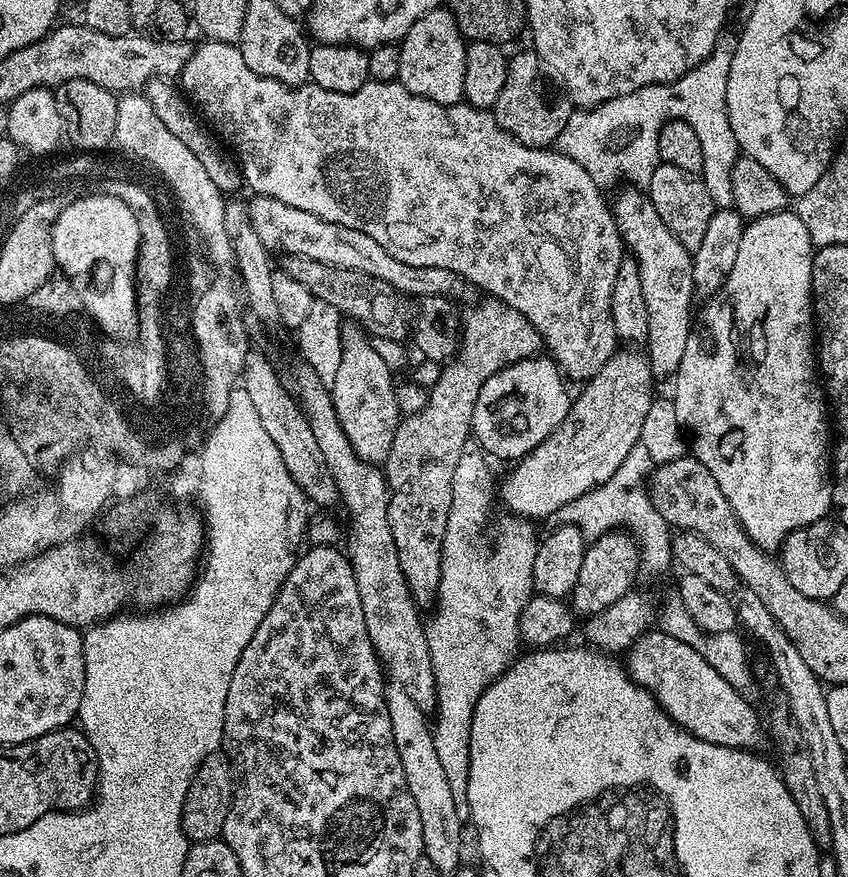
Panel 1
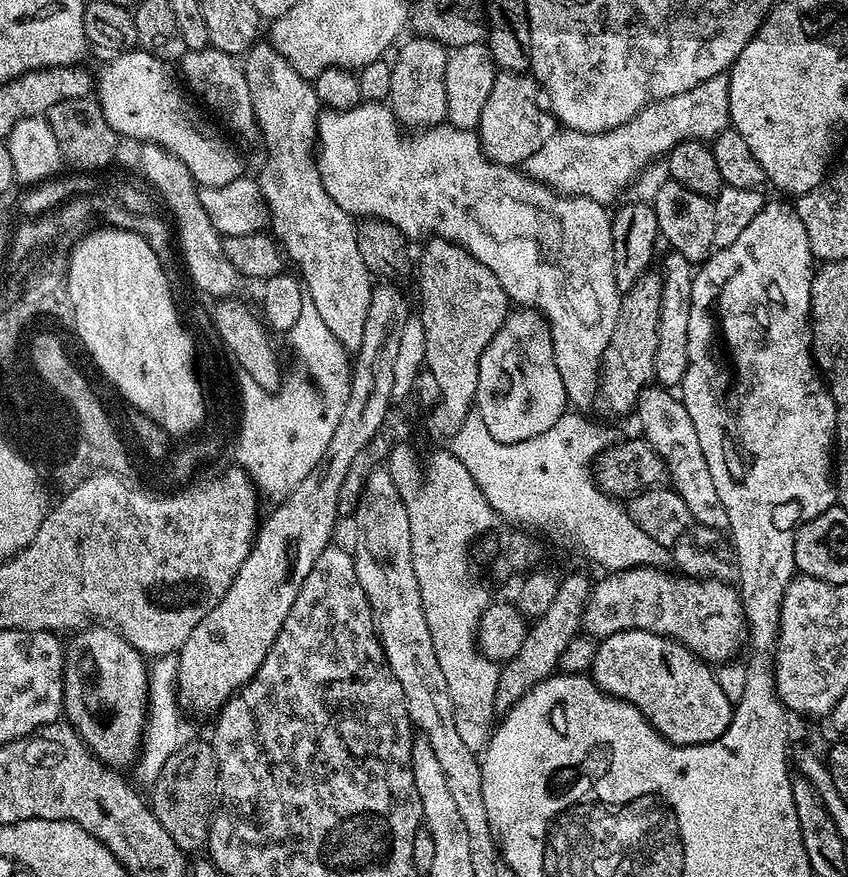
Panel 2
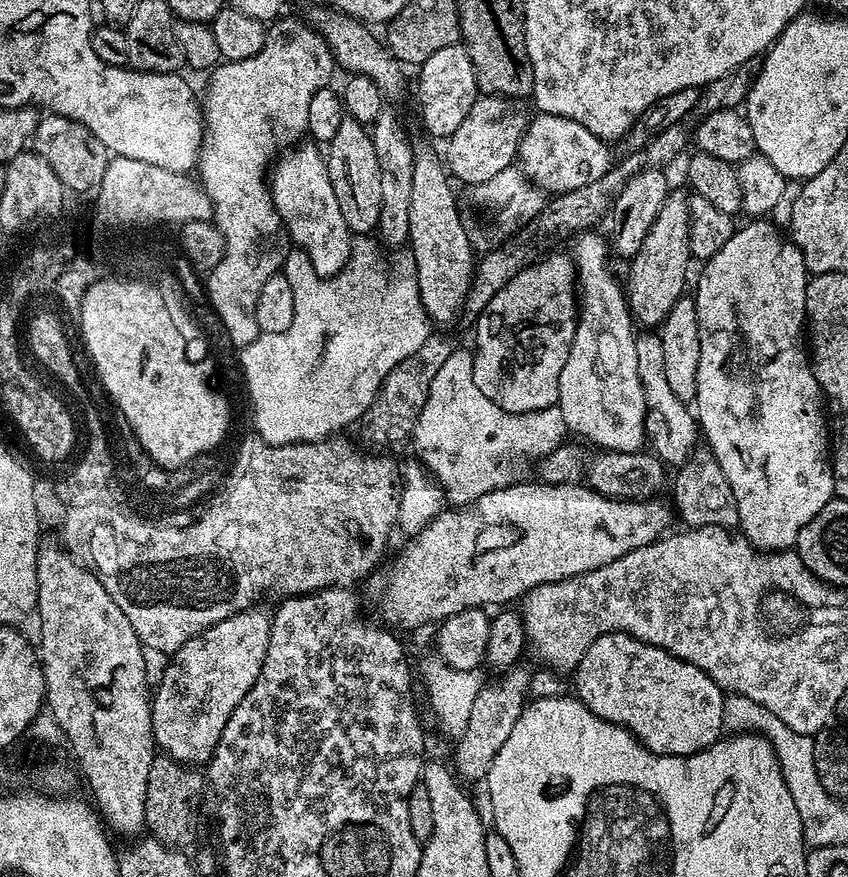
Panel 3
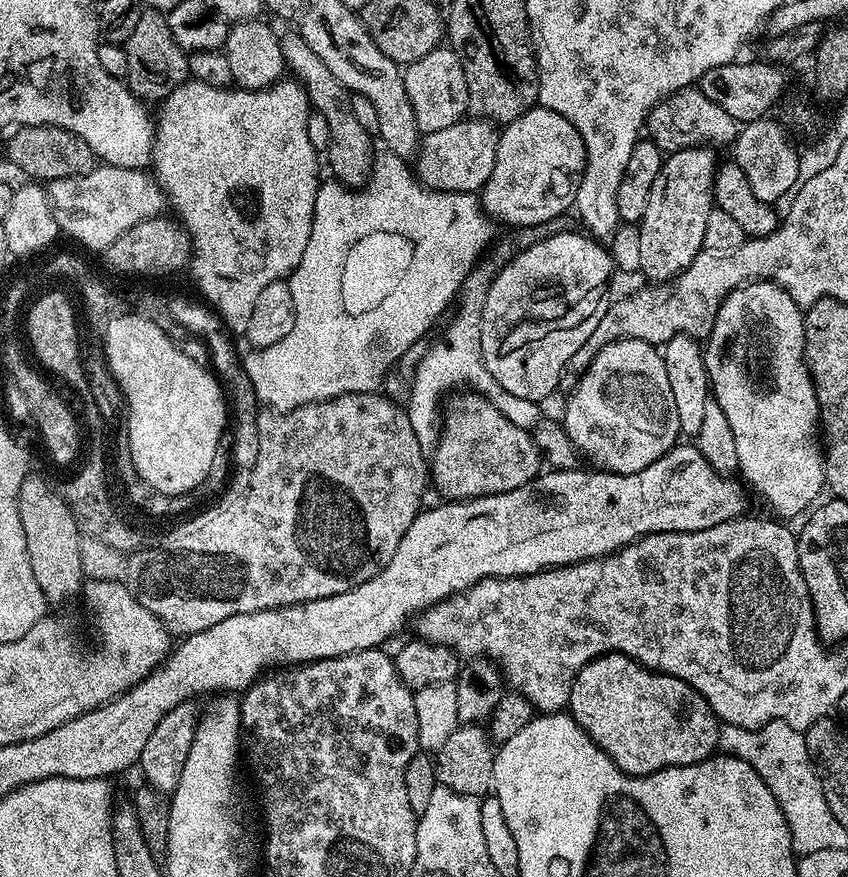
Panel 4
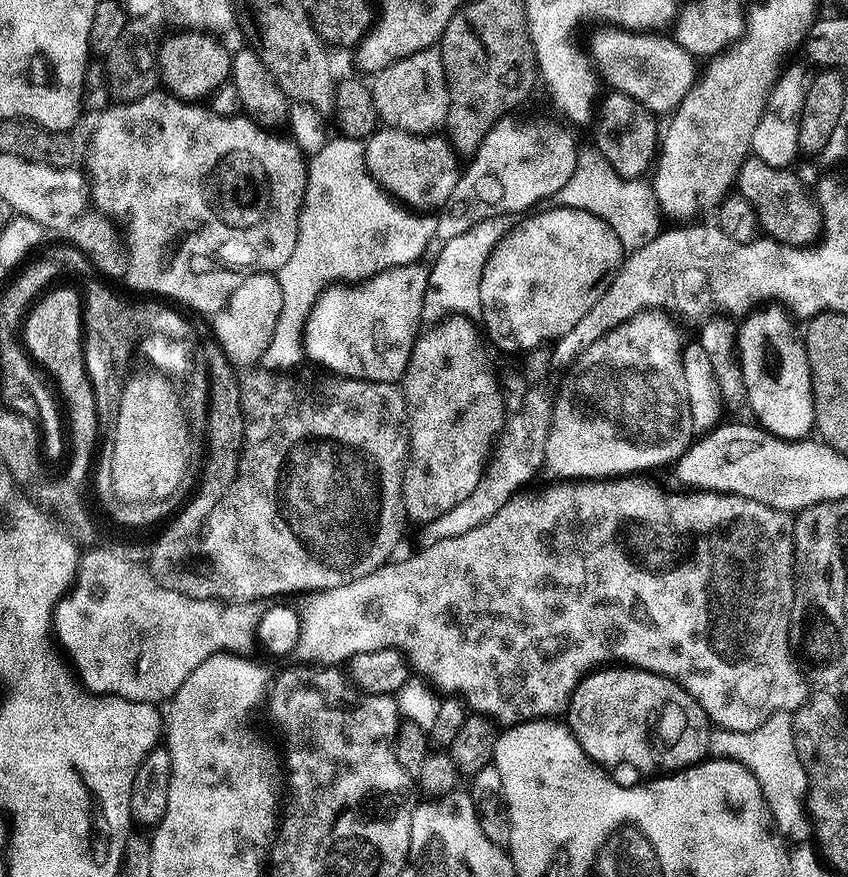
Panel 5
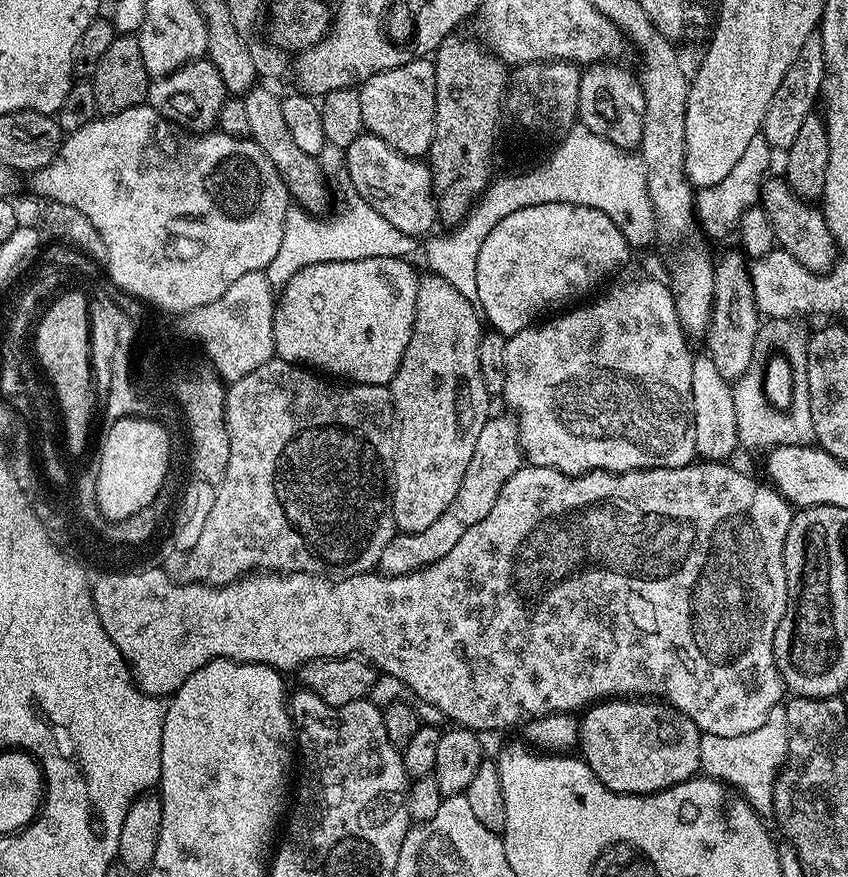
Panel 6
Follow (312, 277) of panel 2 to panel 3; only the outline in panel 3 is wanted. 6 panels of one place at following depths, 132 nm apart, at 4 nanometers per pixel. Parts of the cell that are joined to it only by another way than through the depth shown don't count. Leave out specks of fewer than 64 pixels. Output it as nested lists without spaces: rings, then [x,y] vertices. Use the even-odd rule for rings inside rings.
[[[312,142],[301,143],[285,152],[288,153],[275,161],[270,172],[274,206],[288,231],[289,241],[307,254],[316,273],[325,278],[337,276],[352,256],[354,234],[346,226],[346,218],[342,218],[334,186],[330,186],[325,153]]]

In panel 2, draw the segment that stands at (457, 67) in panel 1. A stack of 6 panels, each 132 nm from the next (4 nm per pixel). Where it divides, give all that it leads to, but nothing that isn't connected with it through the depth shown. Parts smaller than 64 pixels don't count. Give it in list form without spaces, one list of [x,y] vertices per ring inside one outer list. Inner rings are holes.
[[[413,35],[399,45],[400,53],[391,61],[390,94],[387,103],[396,121],[408,130],[435,128],[447,121],[446,110],[446,62],[449,49],[425,36]]]

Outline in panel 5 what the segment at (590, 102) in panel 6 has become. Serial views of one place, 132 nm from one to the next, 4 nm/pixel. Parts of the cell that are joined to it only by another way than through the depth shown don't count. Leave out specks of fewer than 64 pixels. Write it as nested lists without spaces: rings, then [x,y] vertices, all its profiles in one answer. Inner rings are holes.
[[[615,90],[609,93],[609,96],[605,95],[598,104],[598,115],[594,120],[597,144],[595,147],[600,155],[606,158],[606,162],[614,166],[619,176],[624,176],[628,180],[643,177],[653,167],[658,155],[657,117],[647,112],[634,98]]]

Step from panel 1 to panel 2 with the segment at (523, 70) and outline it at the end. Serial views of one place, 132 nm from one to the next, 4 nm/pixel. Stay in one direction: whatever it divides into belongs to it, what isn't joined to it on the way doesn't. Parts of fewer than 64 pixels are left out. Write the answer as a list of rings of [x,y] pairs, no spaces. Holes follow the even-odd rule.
[[[497,71],[494,90],[490,90],[490,98],[486,98],[478,129],[480,145],[487,160],[494,164],[523,165],[530,154],[546,146],[550,134],[554,134],[557,127],[556,117],[542,103],[542,92],[535,76],[522,72]]]

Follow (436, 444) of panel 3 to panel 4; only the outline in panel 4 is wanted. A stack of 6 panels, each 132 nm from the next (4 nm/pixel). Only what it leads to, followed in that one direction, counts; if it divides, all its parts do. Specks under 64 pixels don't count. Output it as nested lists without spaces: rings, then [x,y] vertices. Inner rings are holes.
[[[504,240],[500,245],[498,244],[491,249],[487,258],[481,259],[470,270],[458,293],[458,303],[455,305],[455,308],[457,307],[456,317],[453,318],[452,325],[441,334],[440,340],[432,340],[429,343],[428,352],[417,363],[416,373],[412,378],[412,388],[406,399],[406,411],[410,418],[410,426],[414,426],[414,438],[418,438],[418,446],[425,454],[431,453],[436,446],[436,439],[440,437],[442,401],[451,384],[467,386],[469,389],[487,396],[489,402],[498,410],[502,410],[502,414],[506,414],[506,418],[510,418],[510,422],[514,422],[514,426],[519,428],[531,429],[542,417],[539,403],[504,393],[502,386],[498,386],[498,382],[490,374],[490,370],[486,370],[484,359],[480,353],[482,346],[480,323],[482,322],[482,310],[486,306],[486,294],[494,282],[496,273],[514,255],[514,247],[512,248],[510,241]]]

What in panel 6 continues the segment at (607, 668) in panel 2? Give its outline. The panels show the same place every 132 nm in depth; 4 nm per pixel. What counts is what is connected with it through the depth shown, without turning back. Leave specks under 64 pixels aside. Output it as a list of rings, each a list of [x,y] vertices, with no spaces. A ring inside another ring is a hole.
[[[609,698],[589,707],[579,717],[579,755],[588,763],[590,770],[610,790],[631,796],[645,796],[673,788],[693,779],[700,772],[698,746],[702,735],[700,727],[686,714],[679,712],[671,704],[656,698]]]

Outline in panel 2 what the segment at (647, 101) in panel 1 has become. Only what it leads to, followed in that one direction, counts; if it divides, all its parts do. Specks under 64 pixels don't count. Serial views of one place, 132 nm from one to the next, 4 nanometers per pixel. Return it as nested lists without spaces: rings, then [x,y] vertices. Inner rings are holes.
[[[728,72],[718,74],[698,86],[694,90],[686,90],[686,94],[674,94],[670,98],[656,100],[647,104],[630,122],[618,126],[614,130],[605,132],[579,132],[573,128],[557,127],[554,134],[541,146],[536,153],[530,154],[522,165],[523,172],[539,184],[545,184],[561,196],[585,196],[594,202],[605,206],[612,206],[621,199],[620,195],[636,180],[636,175],[647,166],[651,160],[665,155],[669,148],[681,144],[683,140],[702,140],[711,142],[724,128],[729,127],[730,121],[730,86],[728,85]]]

